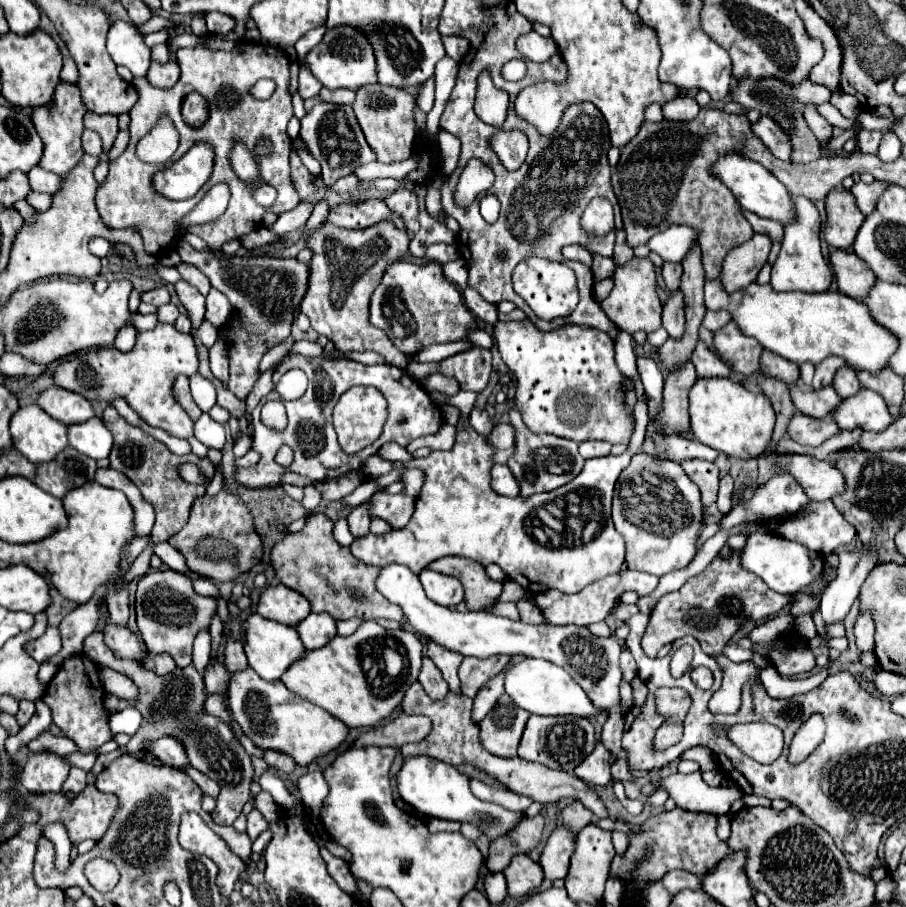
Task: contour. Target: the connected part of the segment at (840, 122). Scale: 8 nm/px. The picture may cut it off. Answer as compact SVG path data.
M824 102L824 104L818 104L816 106L816 110L832 124L832 126L838 126L838 128L842 128L842 130L854 130L856 132L856 148L854 148L854 152L860 152L860 148L858 148L858 132L860 132L860 128L858 128L858 124L856 124L856 120L848 120L848 118L844 118L830 102Z

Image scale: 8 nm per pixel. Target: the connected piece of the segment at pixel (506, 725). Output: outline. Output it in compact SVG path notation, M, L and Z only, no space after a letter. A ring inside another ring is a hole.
M502 694L488 716L478 724L482 746L496 756L516 756L516 748L530 714L512 704L512 698Z

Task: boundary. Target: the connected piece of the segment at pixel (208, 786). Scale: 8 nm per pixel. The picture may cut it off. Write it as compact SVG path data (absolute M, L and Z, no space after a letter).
M184 766L181 768L183 772L186 772L188 776L192 776L196 782L198 782L198 786L208 794L208 796L212 796L212 798L218 798L218 794L220 794L220 786L214 782L214 780L210 780L208 776L204 776L202 772L198 772L198 770L189 766Z

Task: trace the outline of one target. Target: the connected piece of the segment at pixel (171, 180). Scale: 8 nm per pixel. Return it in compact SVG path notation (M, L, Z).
M196 142L168 170L154 176L156 190L172 200L192 198L210 178L214 166L214 148L206 142Z

